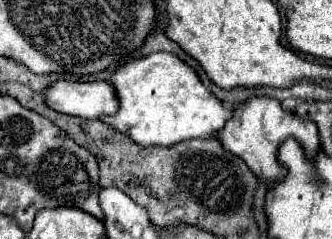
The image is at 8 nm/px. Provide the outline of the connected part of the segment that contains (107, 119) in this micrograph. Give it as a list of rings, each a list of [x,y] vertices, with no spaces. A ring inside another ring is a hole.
[[[150,52],[148,56],[128,60],[122,64],[112,76],[110,84],[116,90],[118,96],[118,110],[112,116],[102,116],[100,122],[108,124],[112,130],[118,130],[120,134],[132,138],[140,146],[172,146],[182,140],[190,138],[214,138],[216,130],[222,130],[226,120],[230,118],[232,110],[226,110],[222,102],[200,82],[196,72],[184,64],[178,56],[170,52]]]

